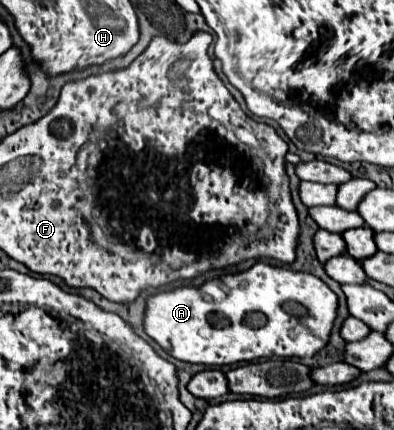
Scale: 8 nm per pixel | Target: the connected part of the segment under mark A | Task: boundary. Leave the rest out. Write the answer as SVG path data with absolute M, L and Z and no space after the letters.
M255 262L245 272L225 274L221 278L207 280L201 286L179 286L175 290L149 296L145 302L143 330L149 338L153 338L165 352L169 352L177 360L207 366L227 366L272 356L312 357L327 344L335 316L337 316L337 296L329 290L329 286L323 280L307 272L271 266L267 262Z

